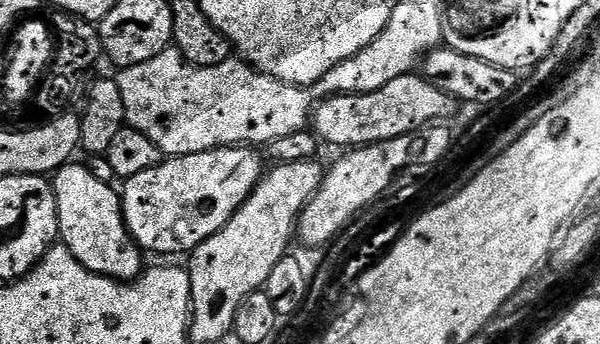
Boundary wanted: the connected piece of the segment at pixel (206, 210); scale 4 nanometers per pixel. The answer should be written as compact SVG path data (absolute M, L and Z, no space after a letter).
M230 145L197 155L169 157L155 169L126 178L121 200L131 237L148 254L190 254L205 239L217 235L259 186L265 172L264 158L261 153L259 158L259 153L258 148L250 145Z

